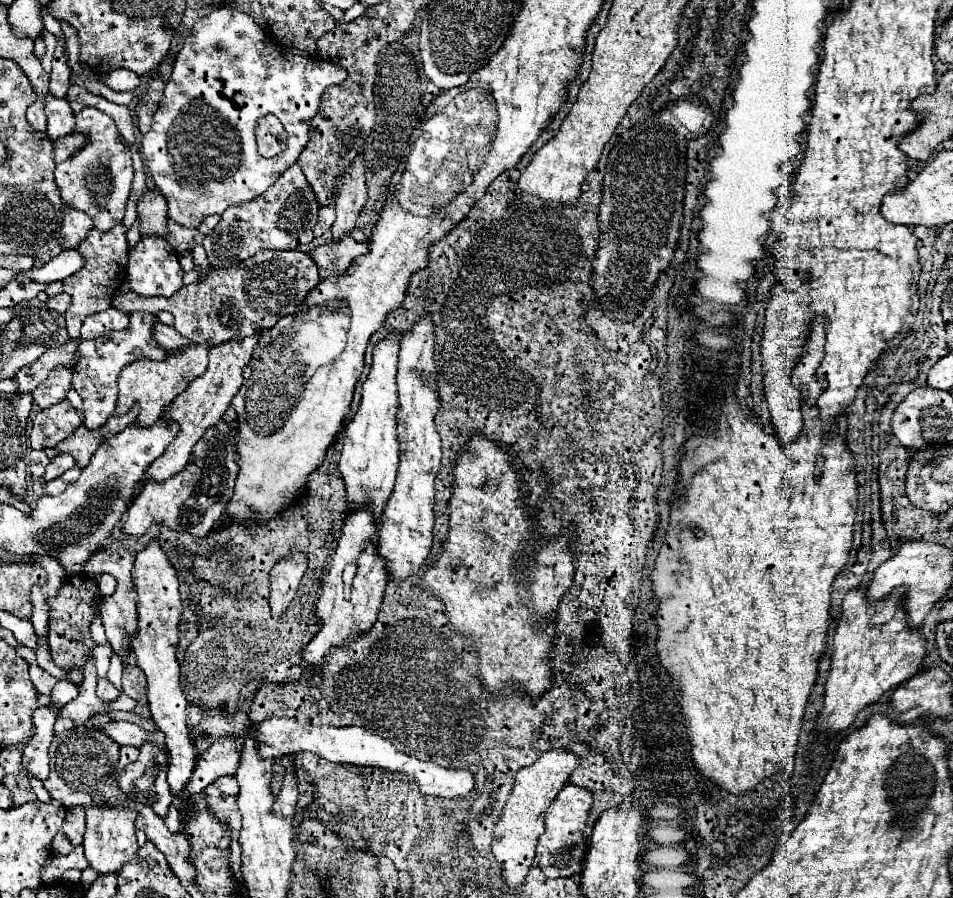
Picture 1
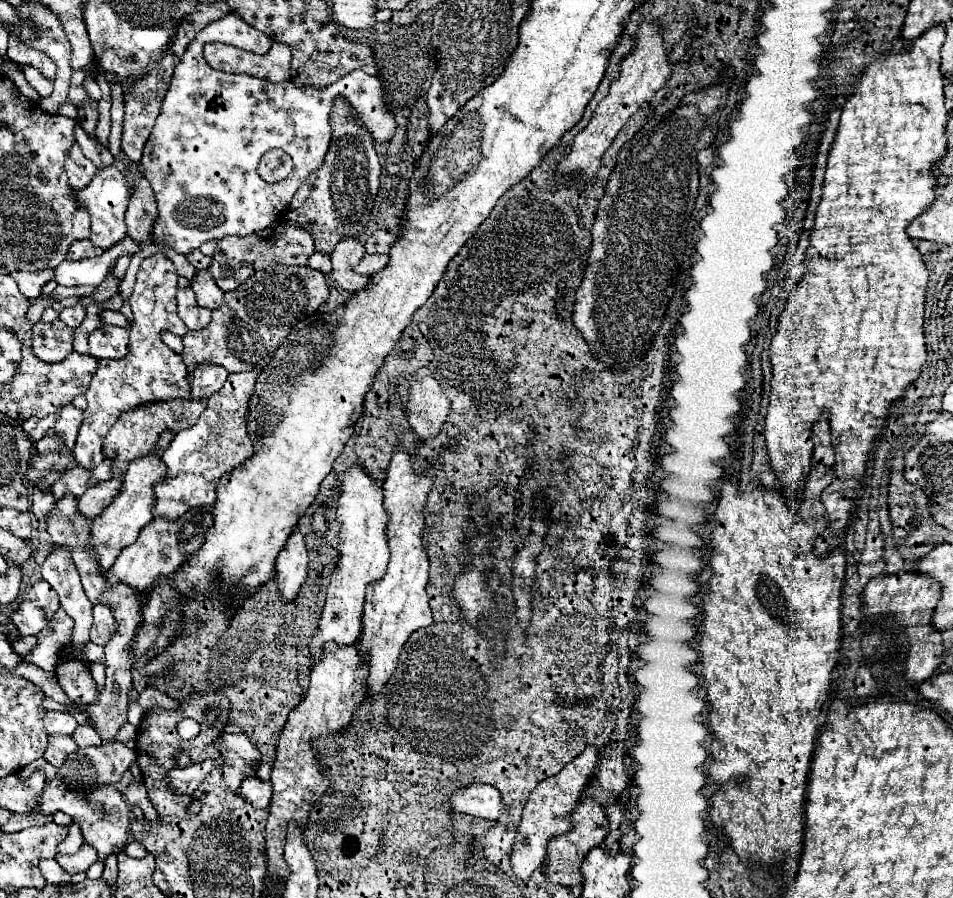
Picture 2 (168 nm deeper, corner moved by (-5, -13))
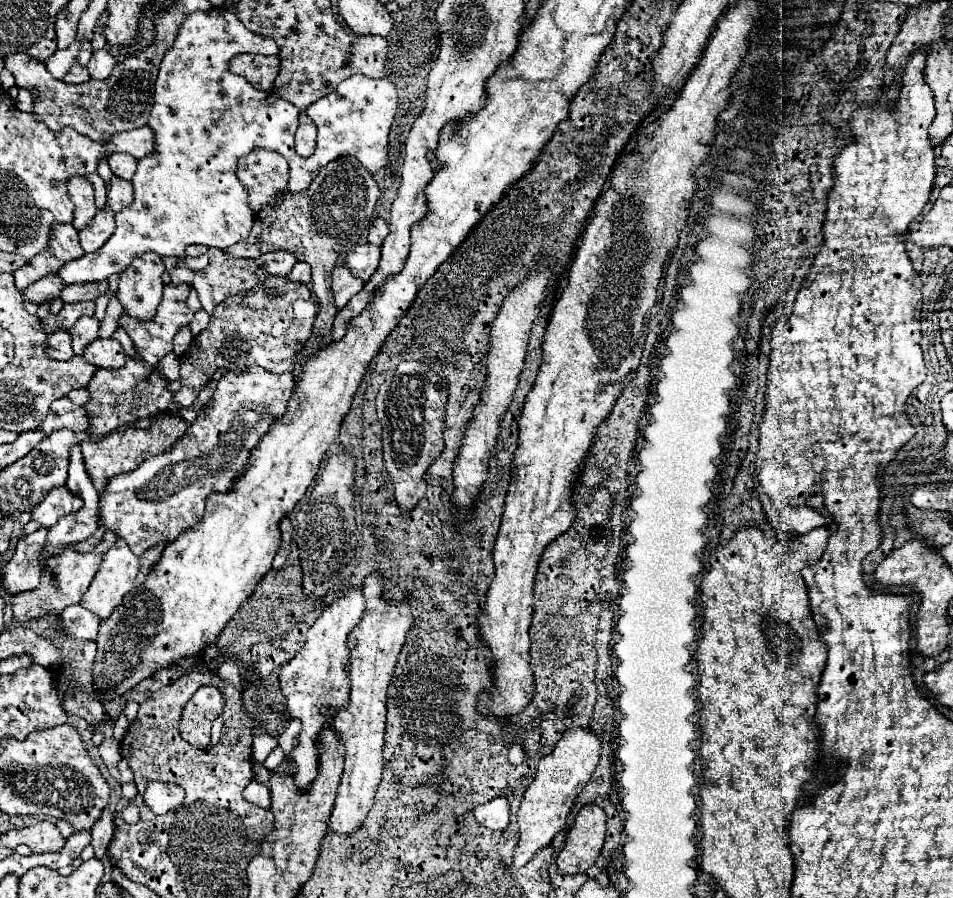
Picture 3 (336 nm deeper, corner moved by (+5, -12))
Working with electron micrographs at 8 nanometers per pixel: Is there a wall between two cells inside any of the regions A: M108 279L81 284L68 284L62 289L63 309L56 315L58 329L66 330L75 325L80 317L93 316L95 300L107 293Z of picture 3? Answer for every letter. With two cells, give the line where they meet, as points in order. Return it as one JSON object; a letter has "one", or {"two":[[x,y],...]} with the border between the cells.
{"A":{"two":[[93,302],[91,300],[83,300],[73,303],[67,301],[65,303]]}}

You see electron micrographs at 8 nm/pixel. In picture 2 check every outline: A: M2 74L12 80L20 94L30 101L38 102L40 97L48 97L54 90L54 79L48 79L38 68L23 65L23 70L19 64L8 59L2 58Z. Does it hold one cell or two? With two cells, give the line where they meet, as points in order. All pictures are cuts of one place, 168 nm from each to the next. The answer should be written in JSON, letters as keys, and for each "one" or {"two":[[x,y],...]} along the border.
{"A":{"two":[[23,70],[24,77],[40,96]]}}

